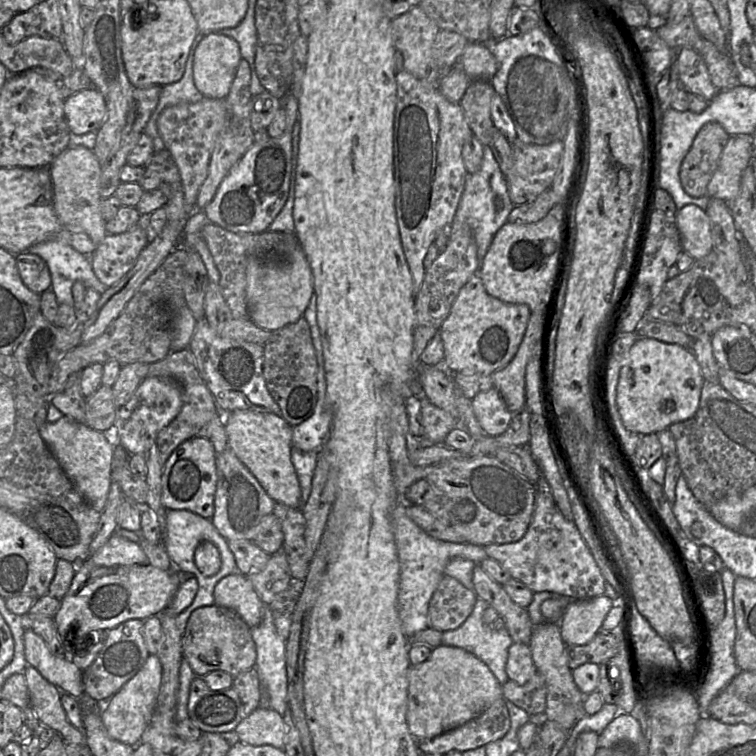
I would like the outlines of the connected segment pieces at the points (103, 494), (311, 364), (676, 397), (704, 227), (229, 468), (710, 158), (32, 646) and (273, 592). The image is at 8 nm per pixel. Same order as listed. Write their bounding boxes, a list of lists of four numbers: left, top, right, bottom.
[[38,415,115,512],[263,318,317,427],[616,338,704,436],[676,205,713,260],[211,447,277,540],[680,122,729,198],[23,629,84,698],[247,548,292,605]]

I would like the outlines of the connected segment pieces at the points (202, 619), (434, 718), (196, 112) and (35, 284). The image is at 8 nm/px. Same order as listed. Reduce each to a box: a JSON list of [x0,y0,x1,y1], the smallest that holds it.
[[182,604,256,677],[407,645,502,741],[158,97,226,208],[16,252,51,294]]

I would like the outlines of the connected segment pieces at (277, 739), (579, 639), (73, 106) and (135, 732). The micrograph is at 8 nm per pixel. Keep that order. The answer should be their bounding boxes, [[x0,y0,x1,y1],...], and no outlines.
[[235,707,286,749],[559,595,612,645],[64,86,107,134],[100,654,162,746]]

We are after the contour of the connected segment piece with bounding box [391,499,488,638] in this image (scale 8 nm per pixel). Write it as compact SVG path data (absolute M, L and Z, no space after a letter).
M400 499L394 506L391 522L400 564L398 614L403 632L409 638L430 626L430 600L444 576L448 562L454 558L464 558L479 564L488 557L483 546L443 541L427 534L407 516L404 499Z

